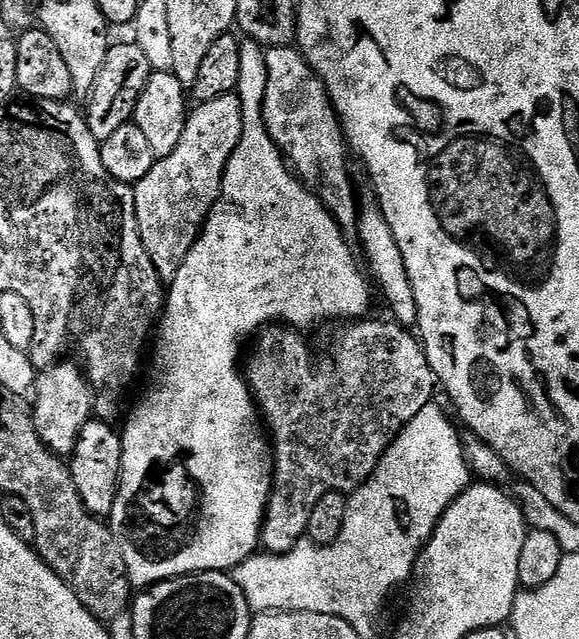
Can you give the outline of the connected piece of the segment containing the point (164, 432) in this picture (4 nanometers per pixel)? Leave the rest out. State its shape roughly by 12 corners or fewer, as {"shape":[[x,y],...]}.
{"shape":[[263,120],[166,288],[111,513],[153,461],[195,487],[185,553],[135,589],[256,554],[273,448],[239,346],[358,321],[373,287]]}

